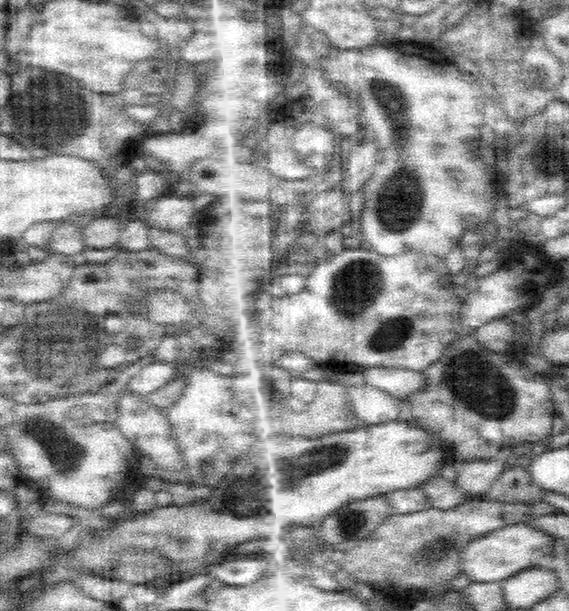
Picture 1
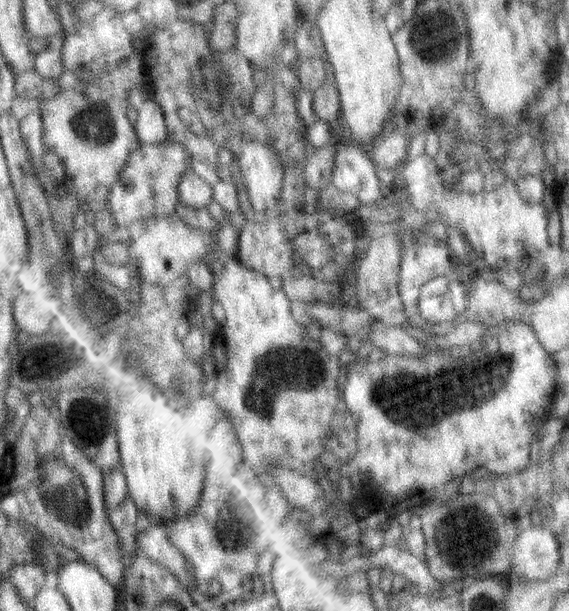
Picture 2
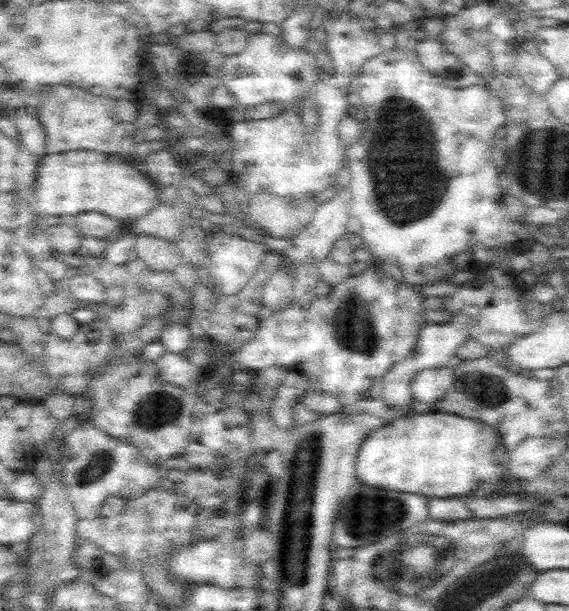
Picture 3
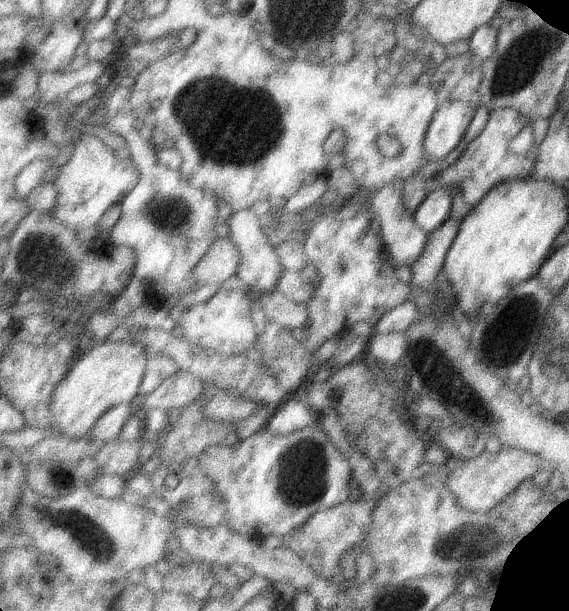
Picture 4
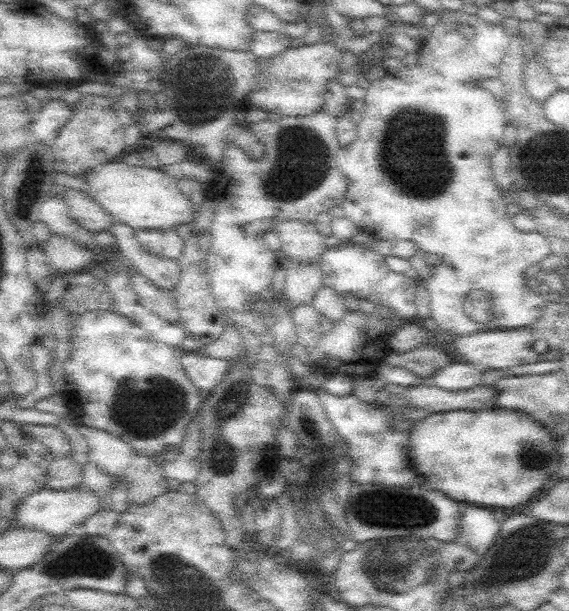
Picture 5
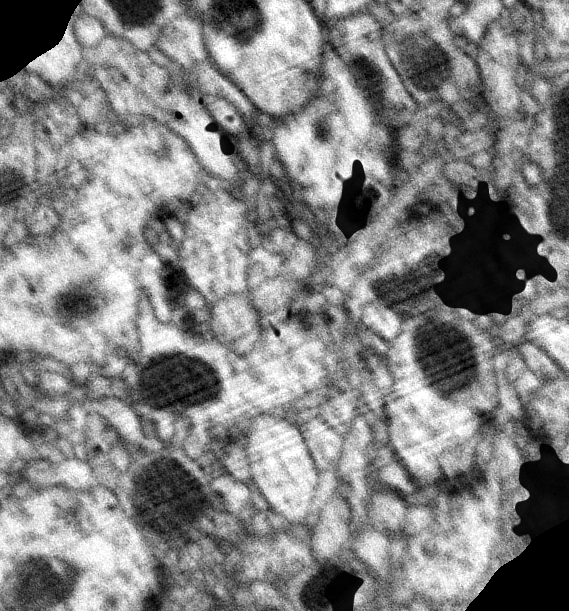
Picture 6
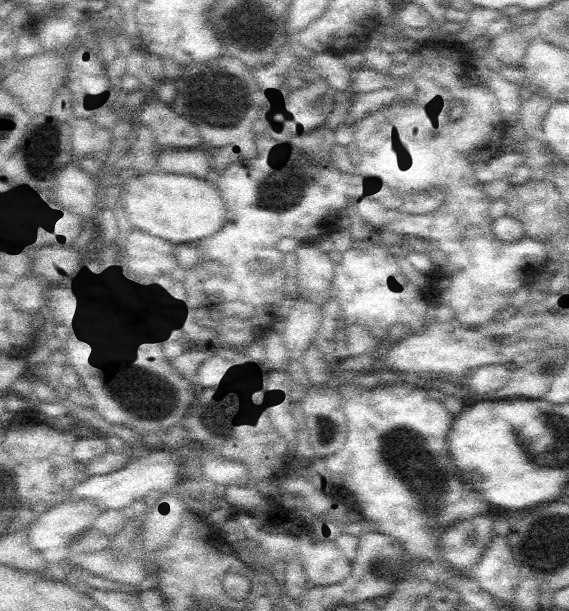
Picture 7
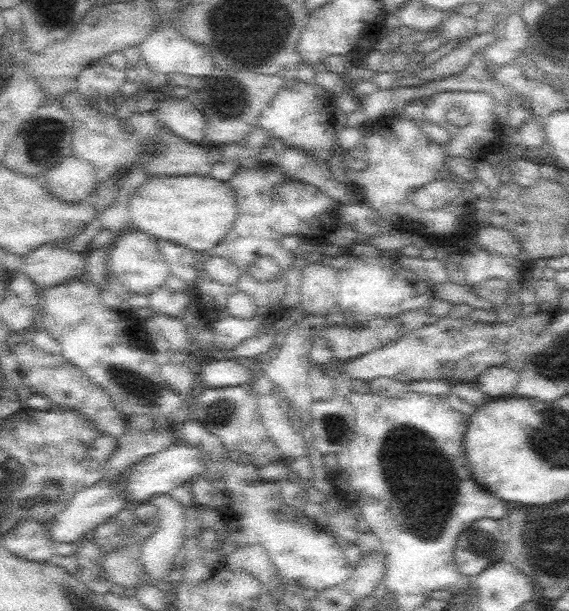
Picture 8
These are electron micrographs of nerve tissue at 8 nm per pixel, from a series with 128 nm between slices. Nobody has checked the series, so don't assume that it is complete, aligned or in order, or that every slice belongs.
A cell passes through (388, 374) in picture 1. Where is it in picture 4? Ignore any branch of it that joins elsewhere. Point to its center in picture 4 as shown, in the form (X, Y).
(435, 208)

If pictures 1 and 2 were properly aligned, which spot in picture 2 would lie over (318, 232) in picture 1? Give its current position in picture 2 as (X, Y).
(353, 323)

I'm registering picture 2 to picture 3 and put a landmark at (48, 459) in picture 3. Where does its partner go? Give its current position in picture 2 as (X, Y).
(89, 94)

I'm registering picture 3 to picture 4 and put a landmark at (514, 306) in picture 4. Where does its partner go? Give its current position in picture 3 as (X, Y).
(407, 500)

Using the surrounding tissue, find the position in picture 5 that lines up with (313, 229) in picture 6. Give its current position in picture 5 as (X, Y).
(327, 375)

